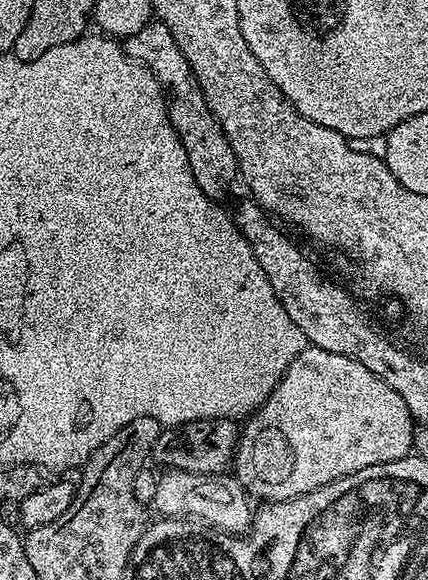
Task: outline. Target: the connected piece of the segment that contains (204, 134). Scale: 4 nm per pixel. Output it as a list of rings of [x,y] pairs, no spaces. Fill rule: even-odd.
[[[152,21],[145,25],[145,29],[122,40],[121,46],[130,59],[145,65],[151,70],[153,77],[157,77],[166,96],[167,116],[185,149],[185,157],[189,157],[191,176],[197,181],[201,193],[205,193],[212,201],[219,201],[230,189],[231,182],[237,179],[235,154],[223,131],[223,124],[209,109],[197,77],[193,69],[189,69],[189,61],[185,61],[181,49],[177,49],[173,33],[169,33],[164,23]]]

